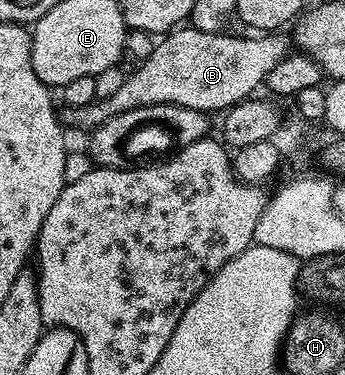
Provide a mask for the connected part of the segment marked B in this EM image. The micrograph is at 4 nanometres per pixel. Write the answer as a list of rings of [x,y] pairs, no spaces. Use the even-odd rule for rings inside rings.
[[[189,24],[181,28],[175,28],[161,39],[162,42],[142,62],[139,70],[130,70],[124,80],[124,85],[110,98],[96,100],[90,106],[79,110],[70,110],[68,116],[74,122],[82,126],[93,128],[99,126],[104,120],[116,116],[120,112],[128,112],[132,108],[144,108],[152,104],[180,104],[184,108],[196,108],[207,112],[225,112],[237,102],[247,101],[250,94],[257,86],[261,87],[266,78],[284,60],[288,53],[288,38],[282,32],[266,32],[261,36],[250,36],[254,38],[237,38],[231,32],[204,32]]]

